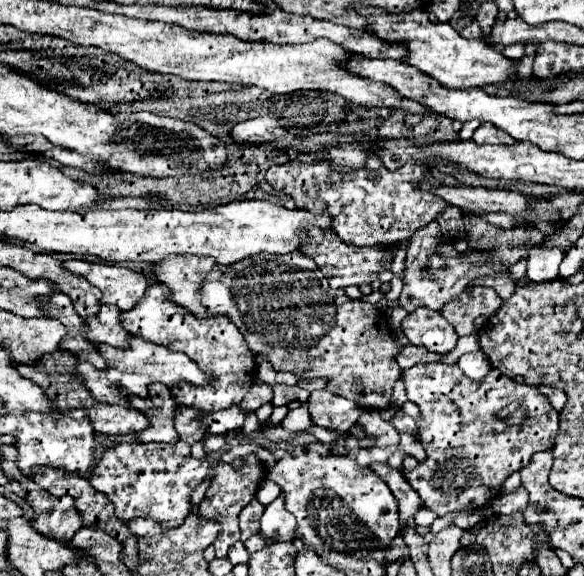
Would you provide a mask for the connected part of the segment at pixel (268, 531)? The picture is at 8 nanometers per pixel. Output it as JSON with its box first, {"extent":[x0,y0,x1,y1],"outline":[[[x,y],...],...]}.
{"extent":[261,496,295,542],"outline":[[[281,496],[265,508],[261,516],[261,532],[275,542],[295,540],[295,518],[285,510]]]}

